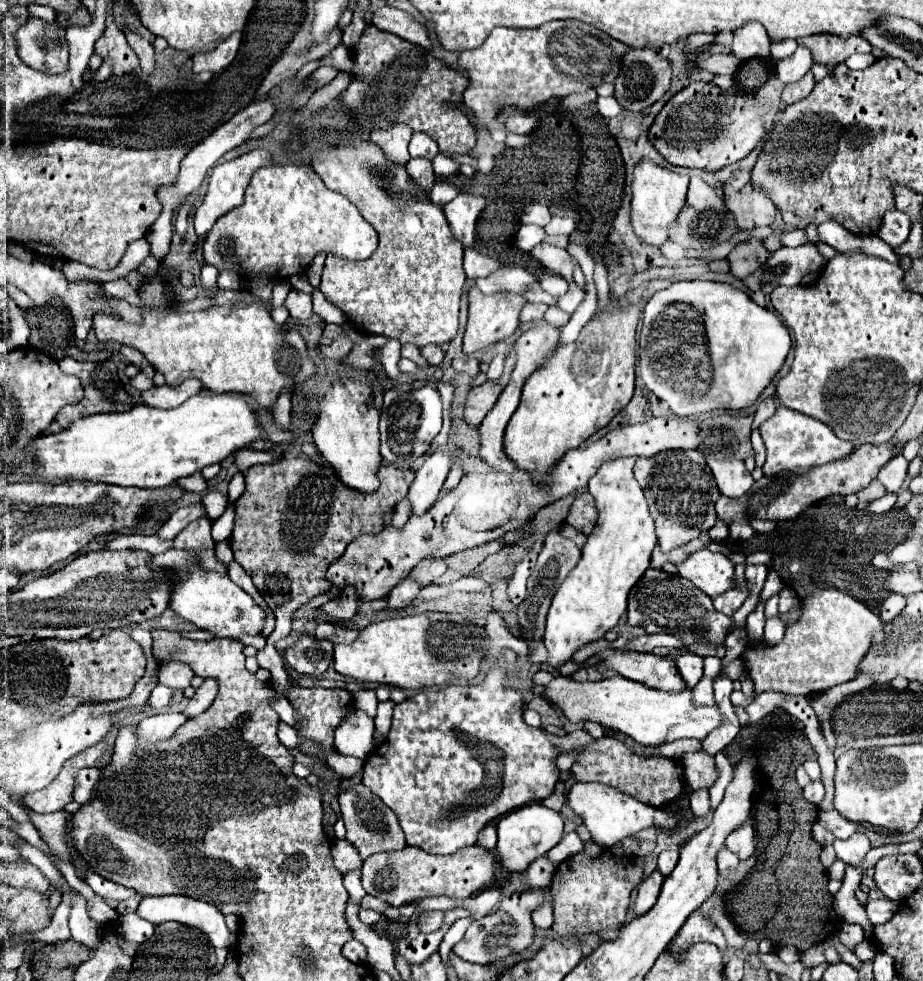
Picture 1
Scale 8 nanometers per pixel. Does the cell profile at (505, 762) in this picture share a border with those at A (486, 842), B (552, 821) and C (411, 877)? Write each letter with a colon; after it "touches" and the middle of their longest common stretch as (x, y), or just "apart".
A: touches (480, 832)
B: touches (521, 807)
C: touches (437, 853)

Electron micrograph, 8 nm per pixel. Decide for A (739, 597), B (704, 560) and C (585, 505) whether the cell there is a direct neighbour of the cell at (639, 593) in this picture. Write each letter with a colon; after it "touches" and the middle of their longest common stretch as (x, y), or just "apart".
A: touches (718, 610)
B: touches (696, 586)
C: apart

